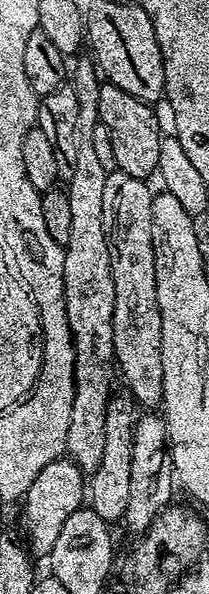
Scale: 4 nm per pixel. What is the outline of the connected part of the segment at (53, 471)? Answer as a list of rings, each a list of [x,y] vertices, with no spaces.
[[[60,459],[49,463],[49,467],[41,467],[37,479],[29,483],[29,491],[22,497],[23,533],[25,544],[32,554],[50,554],[61,526],[69,514],[80,508],[85,501],[85,474],[70,459]]]

